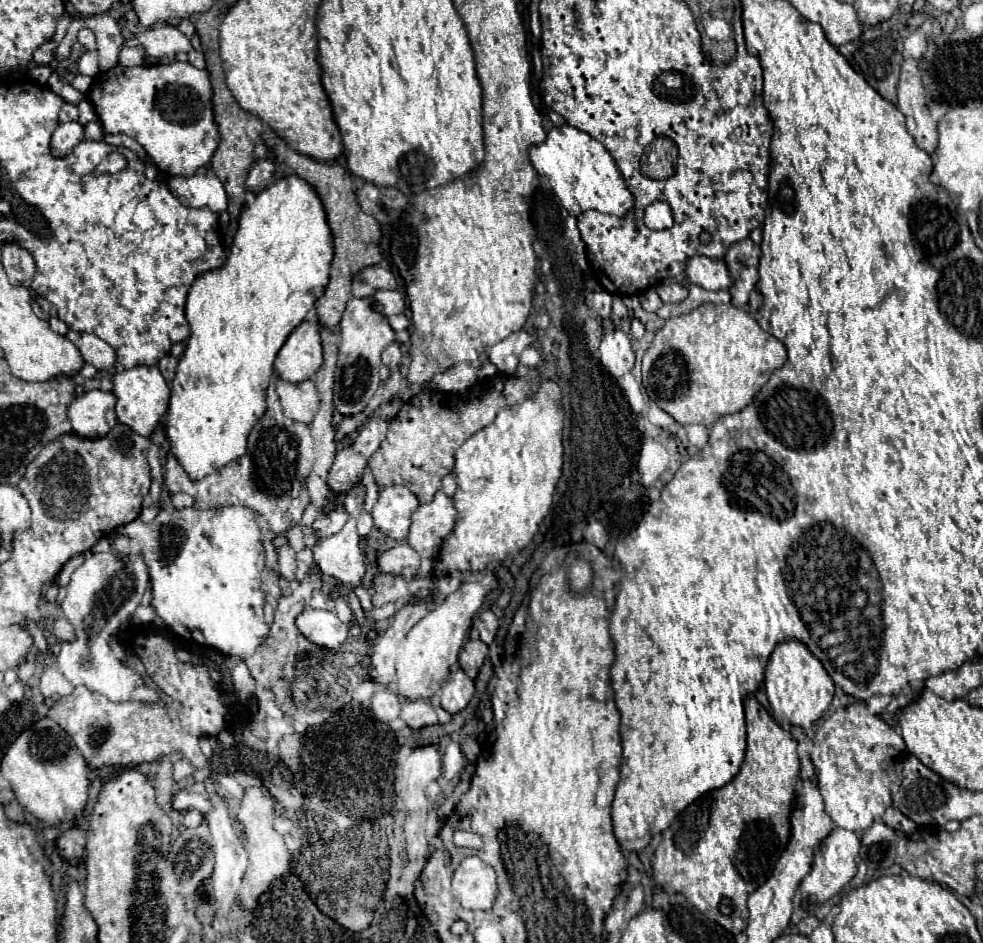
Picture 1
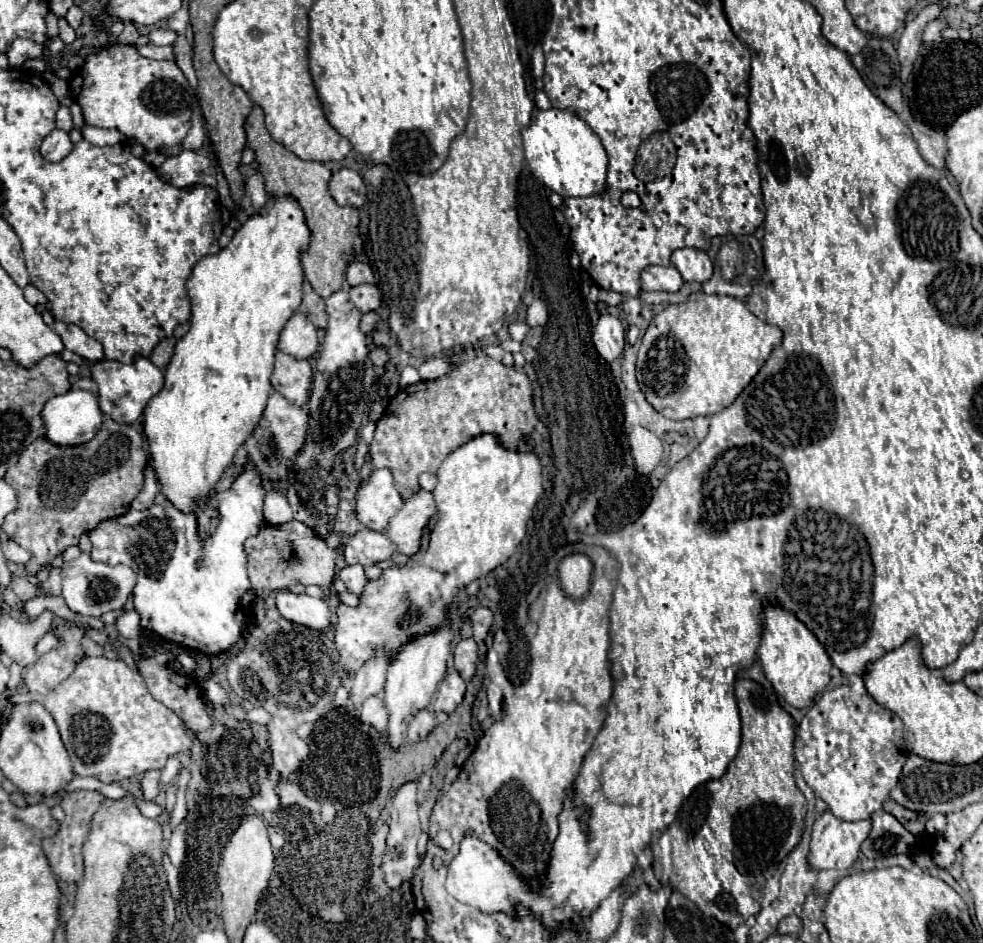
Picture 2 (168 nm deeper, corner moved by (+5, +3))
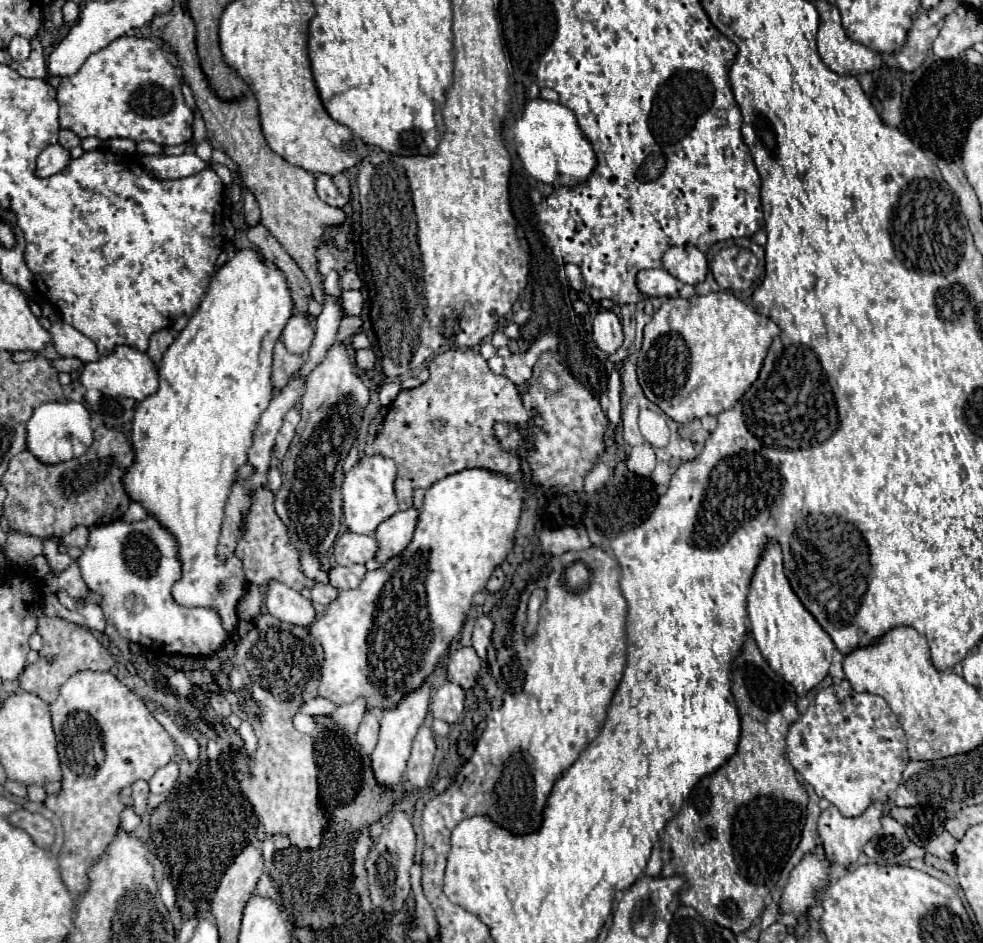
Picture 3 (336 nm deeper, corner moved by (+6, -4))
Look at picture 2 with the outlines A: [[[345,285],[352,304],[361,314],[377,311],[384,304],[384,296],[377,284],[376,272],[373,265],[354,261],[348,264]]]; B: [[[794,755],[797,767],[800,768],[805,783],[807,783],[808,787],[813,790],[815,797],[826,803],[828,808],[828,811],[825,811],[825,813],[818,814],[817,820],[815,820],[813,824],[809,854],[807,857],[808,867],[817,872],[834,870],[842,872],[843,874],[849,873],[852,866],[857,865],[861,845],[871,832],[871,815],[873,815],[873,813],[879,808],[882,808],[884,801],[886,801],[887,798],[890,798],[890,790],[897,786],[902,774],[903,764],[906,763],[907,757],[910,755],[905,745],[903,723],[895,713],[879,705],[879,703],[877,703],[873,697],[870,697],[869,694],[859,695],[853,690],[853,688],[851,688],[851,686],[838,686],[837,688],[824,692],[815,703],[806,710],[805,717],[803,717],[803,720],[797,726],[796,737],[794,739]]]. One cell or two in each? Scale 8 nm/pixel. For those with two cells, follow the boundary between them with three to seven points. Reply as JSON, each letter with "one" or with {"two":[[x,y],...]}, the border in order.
{"A":{"two":[[376,283],[356,284],[347,287]]},"B":{"two":[[828,811],[830,810],[842,820],[847,821],[869,819]]}}

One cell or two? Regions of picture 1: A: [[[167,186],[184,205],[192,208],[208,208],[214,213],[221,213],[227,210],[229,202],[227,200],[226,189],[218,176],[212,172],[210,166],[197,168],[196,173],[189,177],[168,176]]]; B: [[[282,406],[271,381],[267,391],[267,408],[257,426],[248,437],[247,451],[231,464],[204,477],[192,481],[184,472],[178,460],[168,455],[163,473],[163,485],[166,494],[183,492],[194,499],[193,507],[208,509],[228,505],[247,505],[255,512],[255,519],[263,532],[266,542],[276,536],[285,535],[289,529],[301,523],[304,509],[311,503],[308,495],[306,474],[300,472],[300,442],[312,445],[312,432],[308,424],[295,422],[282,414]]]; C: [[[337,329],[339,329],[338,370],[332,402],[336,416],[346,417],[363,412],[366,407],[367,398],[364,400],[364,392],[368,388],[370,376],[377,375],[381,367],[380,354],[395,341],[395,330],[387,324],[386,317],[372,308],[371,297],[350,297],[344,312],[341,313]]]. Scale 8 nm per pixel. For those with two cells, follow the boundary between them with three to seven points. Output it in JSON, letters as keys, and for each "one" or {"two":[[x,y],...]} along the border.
{"A":"one","B":"one","C":"one"}

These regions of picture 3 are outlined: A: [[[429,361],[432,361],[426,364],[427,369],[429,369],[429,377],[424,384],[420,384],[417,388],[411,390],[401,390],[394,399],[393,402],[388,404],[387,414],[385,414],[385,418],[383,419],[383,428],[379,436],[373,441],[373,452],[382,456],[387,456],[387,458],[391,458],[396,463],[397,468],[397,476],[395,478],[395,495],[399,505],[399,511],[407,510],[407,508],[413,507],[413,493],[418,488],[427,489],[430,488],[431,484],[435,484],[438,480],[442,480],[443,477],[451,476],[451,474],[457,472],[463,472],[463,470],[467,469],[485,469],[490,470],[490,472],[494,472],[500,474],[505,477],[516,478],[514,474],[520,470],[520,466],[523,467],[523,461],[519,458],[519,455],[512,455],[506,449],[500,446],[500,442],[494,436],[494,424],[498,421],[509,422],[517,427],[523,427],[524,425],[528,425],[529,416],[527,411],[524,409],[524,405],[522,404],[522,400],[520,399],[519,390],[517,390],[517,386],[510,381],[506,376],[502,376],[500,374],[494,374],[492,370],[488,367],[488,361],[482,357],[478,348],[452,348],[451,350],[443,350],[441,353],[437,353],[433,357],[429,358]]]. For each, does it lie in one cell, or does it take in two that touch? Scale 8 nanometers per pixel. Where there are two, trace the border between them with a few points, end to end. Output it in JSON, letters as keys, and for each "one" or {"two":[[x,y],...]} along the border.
{"A":"one"}

